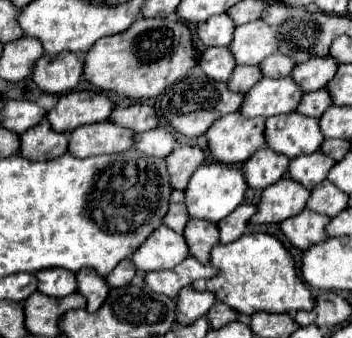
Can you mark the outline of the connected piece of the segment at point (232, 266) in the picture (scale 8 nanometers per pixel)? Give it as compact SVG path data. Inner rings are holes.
M248 233L234 243L216 245L210 263L220 273L206 281L206 291L212 291L218 301L234 307L238 313L252 315L266 309L286 309L286 313L296 313L314 309L314 297L298 275L292 253L274 235Z

